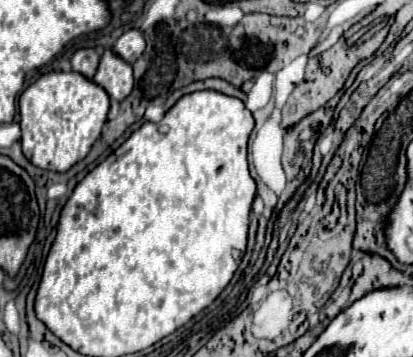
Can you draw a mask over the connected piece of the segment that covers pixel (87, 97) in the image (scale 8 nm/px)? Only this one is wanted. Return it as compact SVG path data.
M52 71L42 75L20 95L18 101L24 157L40 169L68 171L88 155L92 143L100 137L108 107L110 99L106 91L76 71Z

